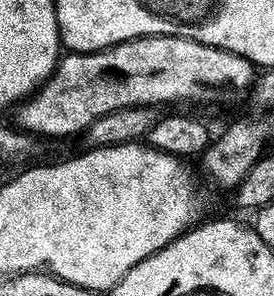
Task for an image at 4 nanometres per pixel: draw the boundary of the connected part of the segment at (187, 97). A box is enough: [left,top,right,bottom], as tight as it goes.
[16,36,258,136]

